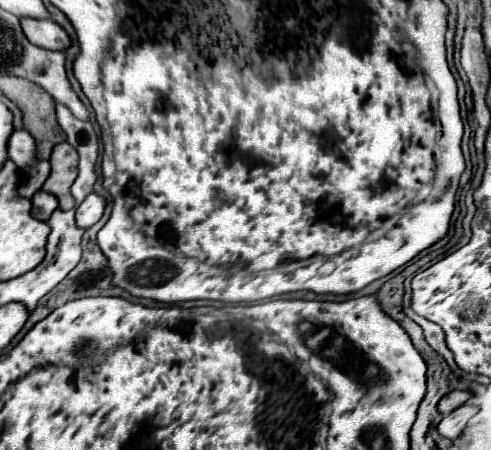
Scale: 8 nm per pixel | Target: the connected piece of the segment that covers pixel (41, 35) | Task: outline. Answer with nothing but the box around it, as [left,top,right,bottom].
[22,19,72,51]

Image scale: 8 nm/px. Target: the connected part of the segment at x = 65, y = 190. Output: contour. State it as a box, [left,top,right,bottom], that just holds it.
[42,143,78,209]

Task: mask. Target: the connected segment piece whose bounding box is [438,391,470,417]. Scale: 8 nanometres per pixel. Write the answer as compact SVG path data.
M452 391L448 393L440 403L438 403L438 411L442 413L442 417L450 415L454 409L458 409L460 405L464 405L470 399L468 391Z

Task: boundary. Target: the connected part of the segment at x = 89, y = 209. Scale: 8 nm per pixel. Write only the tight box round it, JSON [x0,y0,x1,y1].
[76,191,106,229]

